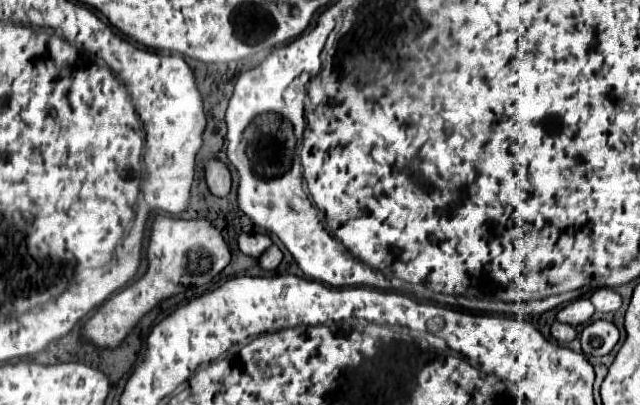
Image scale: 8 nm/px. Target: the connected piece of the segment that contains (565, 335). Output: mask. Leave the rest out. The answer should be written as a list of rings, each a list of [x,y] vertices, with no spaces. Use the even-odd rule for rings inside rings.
[[[555,321],[553,327],[551,327],[551,335],[553,335],[555,341],[559,341],[559,343],[565,345],[565,343],[571,343],[577,337],[577,331],[571,325],[565,325],[565,323]]]

